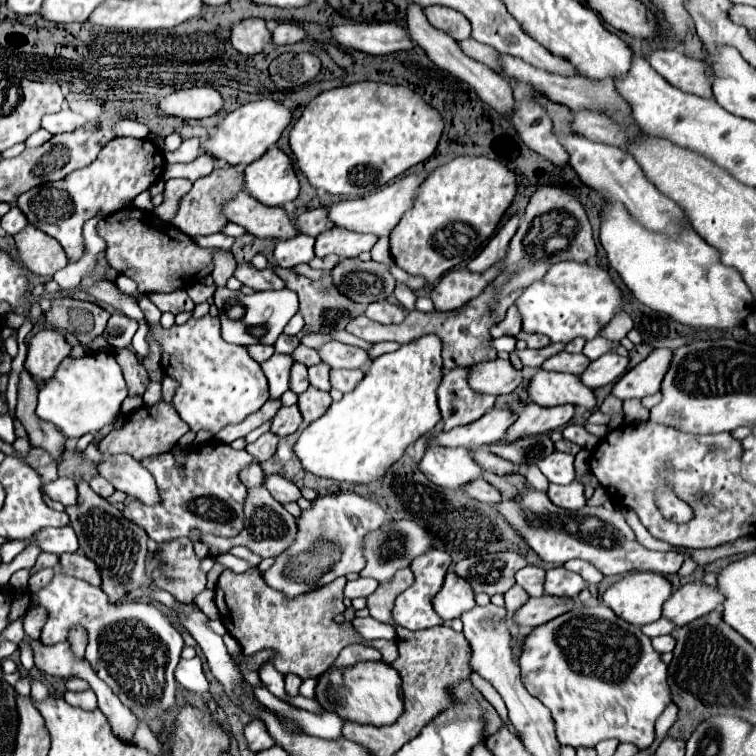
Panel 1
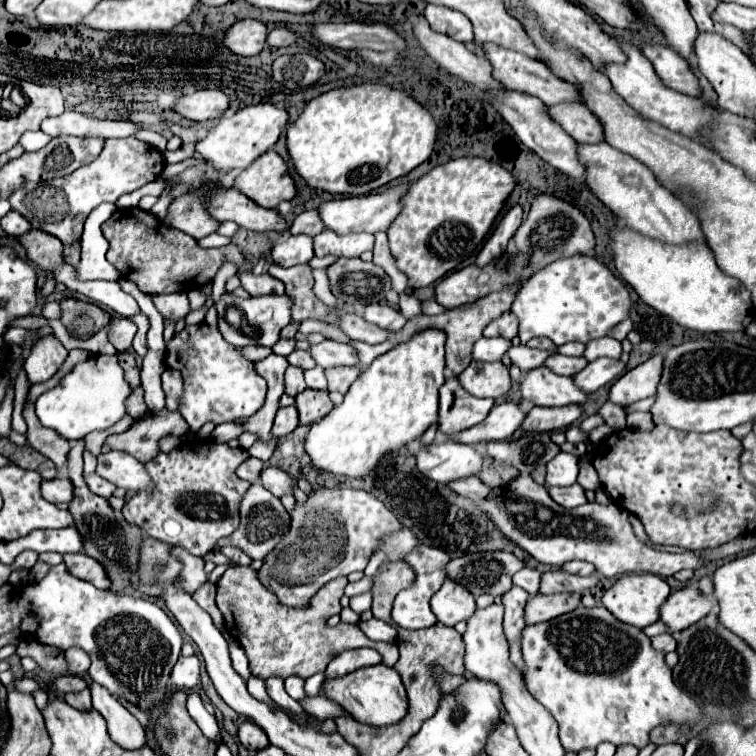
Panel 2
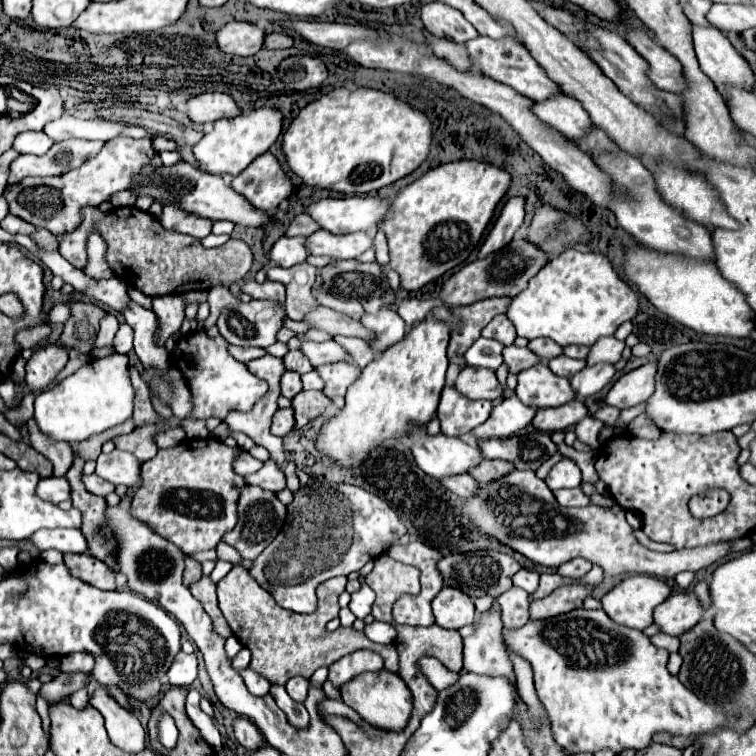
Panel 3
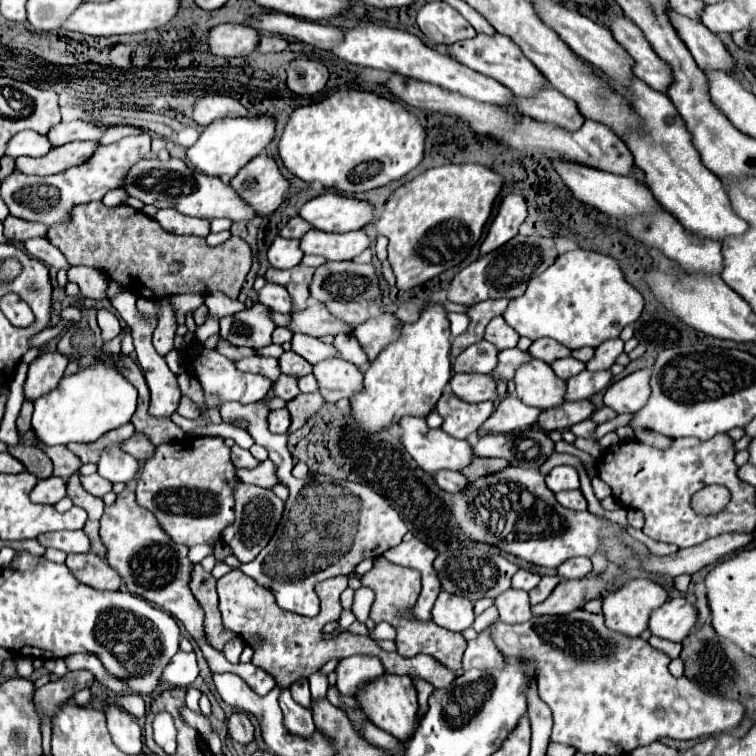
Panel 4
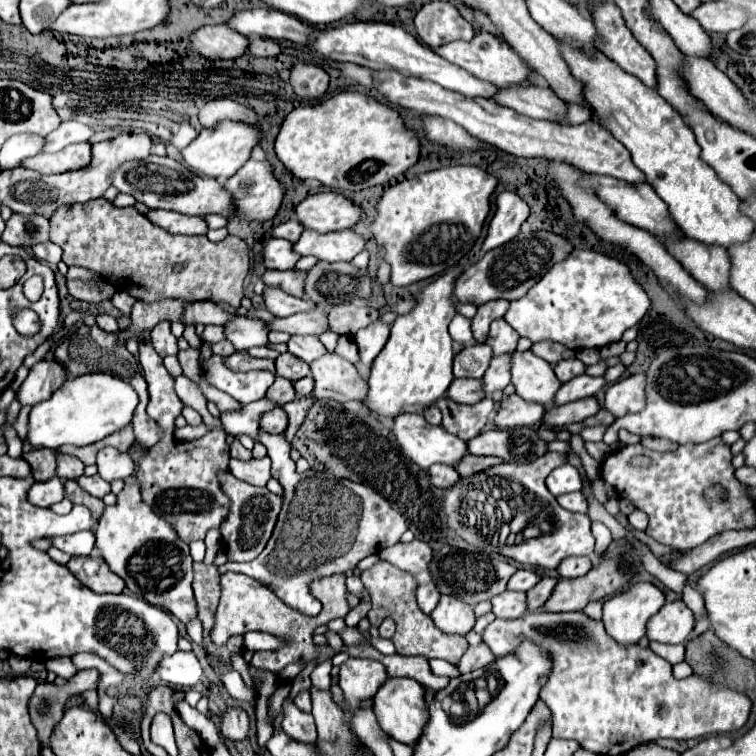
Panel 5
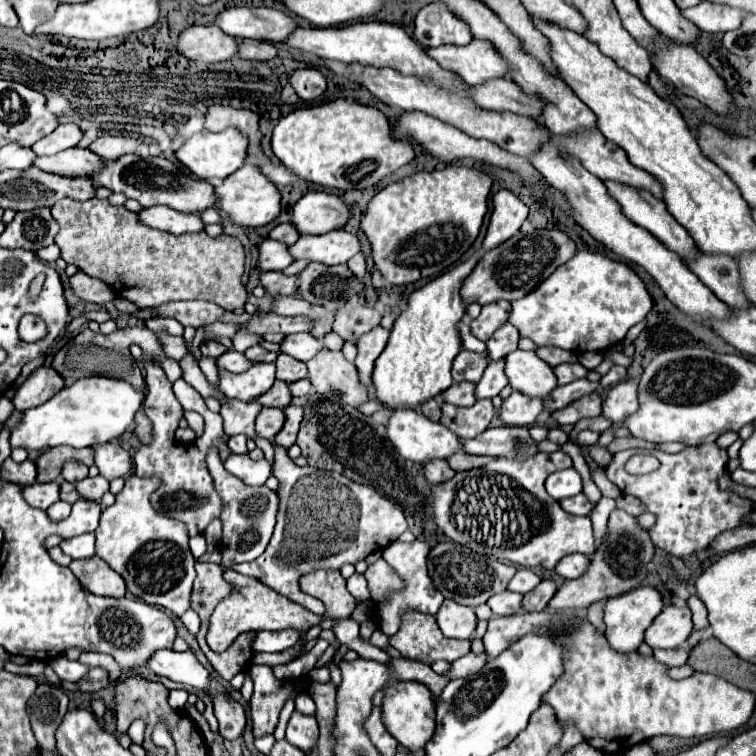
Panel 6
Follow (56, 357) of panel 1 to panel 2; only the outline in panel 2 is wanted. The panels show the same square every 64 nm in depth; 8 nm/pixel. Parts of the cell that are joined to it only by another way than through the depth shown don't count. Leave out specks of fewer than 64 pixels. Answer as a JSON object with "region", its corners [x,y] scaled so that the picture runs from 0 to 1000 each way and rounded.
{"region":[[[56,444],[42,455],[40,471],[32,476],[32,489],[37,495],[37,503],[42,508],[48,505],[61,505],[69,500],[82,479],[87,476],[90,463],[79,455],[74,444]]]}

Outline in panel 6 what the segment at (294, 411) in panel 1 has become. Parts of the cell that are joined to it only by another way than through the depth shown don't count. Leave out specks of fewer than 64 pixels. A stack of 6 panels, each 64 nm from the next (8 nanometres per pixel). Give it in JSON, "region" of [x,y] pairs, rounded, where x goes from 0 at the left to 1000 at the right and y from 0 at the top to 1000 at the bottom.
{"region":[[[347,540],[347,545],[339,553],[339,571],[347,579],[360,582],[376,563],[376,556],[378,556],[378,550],[370,540]]]}

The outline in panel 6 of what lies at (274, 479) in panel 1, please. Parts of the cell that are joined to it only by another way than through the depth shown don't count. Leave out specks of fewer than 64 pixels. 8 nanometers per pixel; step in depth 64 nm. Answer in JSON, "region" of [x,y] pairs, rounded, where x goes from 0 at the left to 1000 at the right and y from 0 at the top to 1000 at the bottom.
{"region":[[[312,601],[302,603],[302,608],[296,611],[296,619],[331,643],[347,643],[360,624],[352,606],[333,608],[331,603],[312,603]]]}

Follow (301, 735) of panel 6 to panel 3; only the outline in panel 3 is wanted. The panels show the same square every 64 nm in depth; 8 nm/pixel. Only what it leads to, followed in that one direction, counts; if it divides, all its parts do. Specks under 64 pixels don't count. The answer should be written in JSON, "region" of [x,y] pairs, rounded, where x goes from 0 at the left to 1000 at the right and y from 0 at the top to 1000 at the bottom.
{"region":[[[360,905],[360,907],[357,907],[357,918],[360,918],[360,923],[365,926],[365,931],[376,939],[376,944],[381,947],[381,952],[384,952],[386,960],[392,960],[392,963],[407,963],[407,952],[410,952],[410,950],[407,950],[407,942],[405,942],[402,931],[392,931],[392,929],[381,921],[381,915],[378,915],[376,907]]]}

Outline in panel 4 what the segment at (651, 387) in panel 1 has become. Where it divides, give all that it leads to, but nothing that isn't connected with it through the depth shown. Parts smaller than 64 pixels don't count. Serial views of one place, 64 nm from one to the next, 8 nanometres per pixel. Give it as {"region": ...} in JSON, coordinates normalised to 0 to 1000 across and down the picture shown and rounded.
{"region":[[[860,487],[841,489],[817,505],[812,505],[802,521],[799,521],[799,534],[817,548],[823,545],[844,545],[852,540],[860,524]]]}

